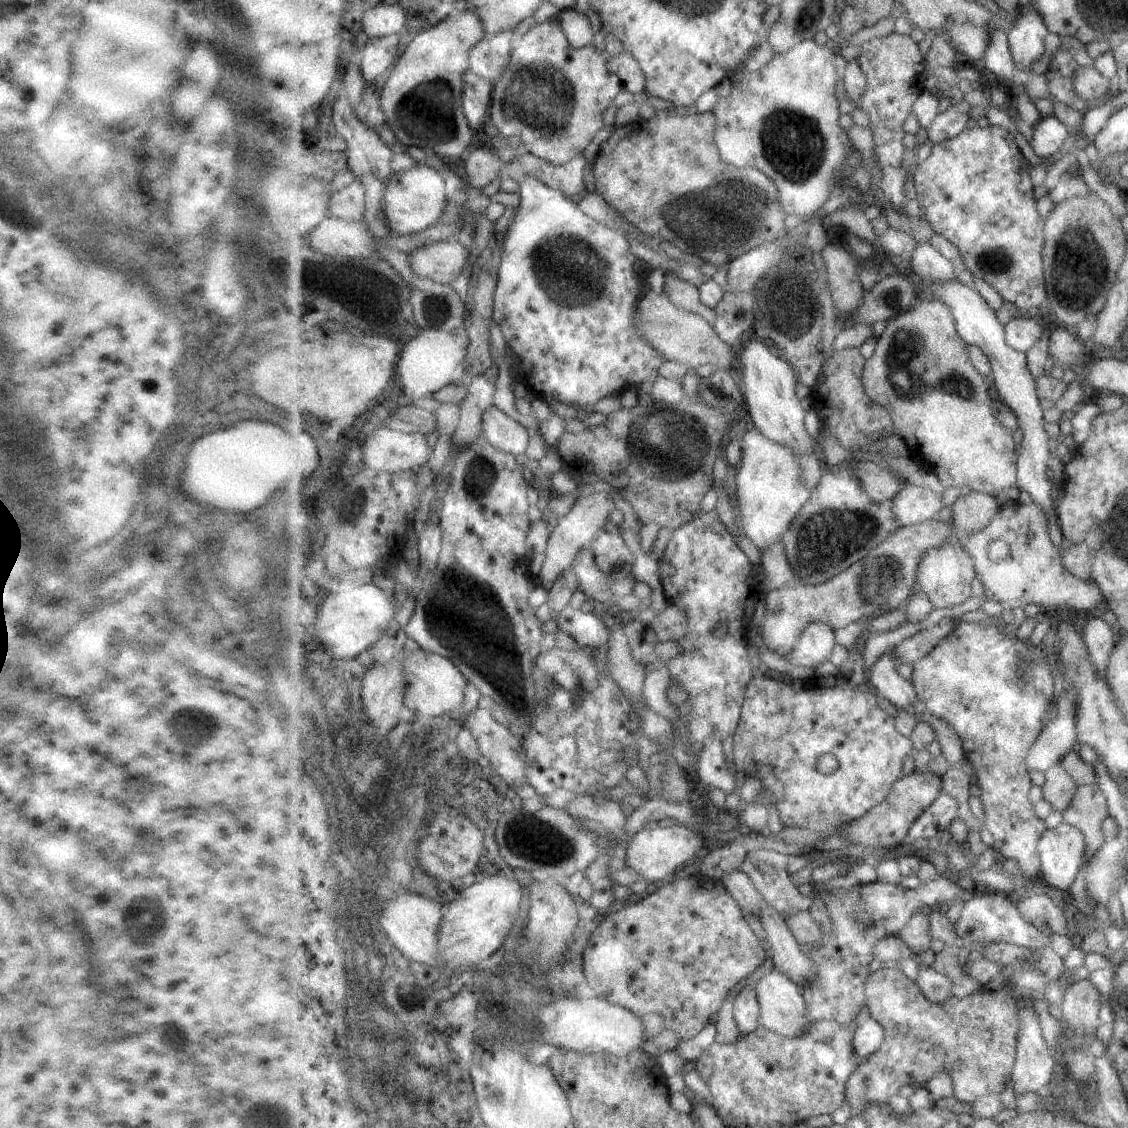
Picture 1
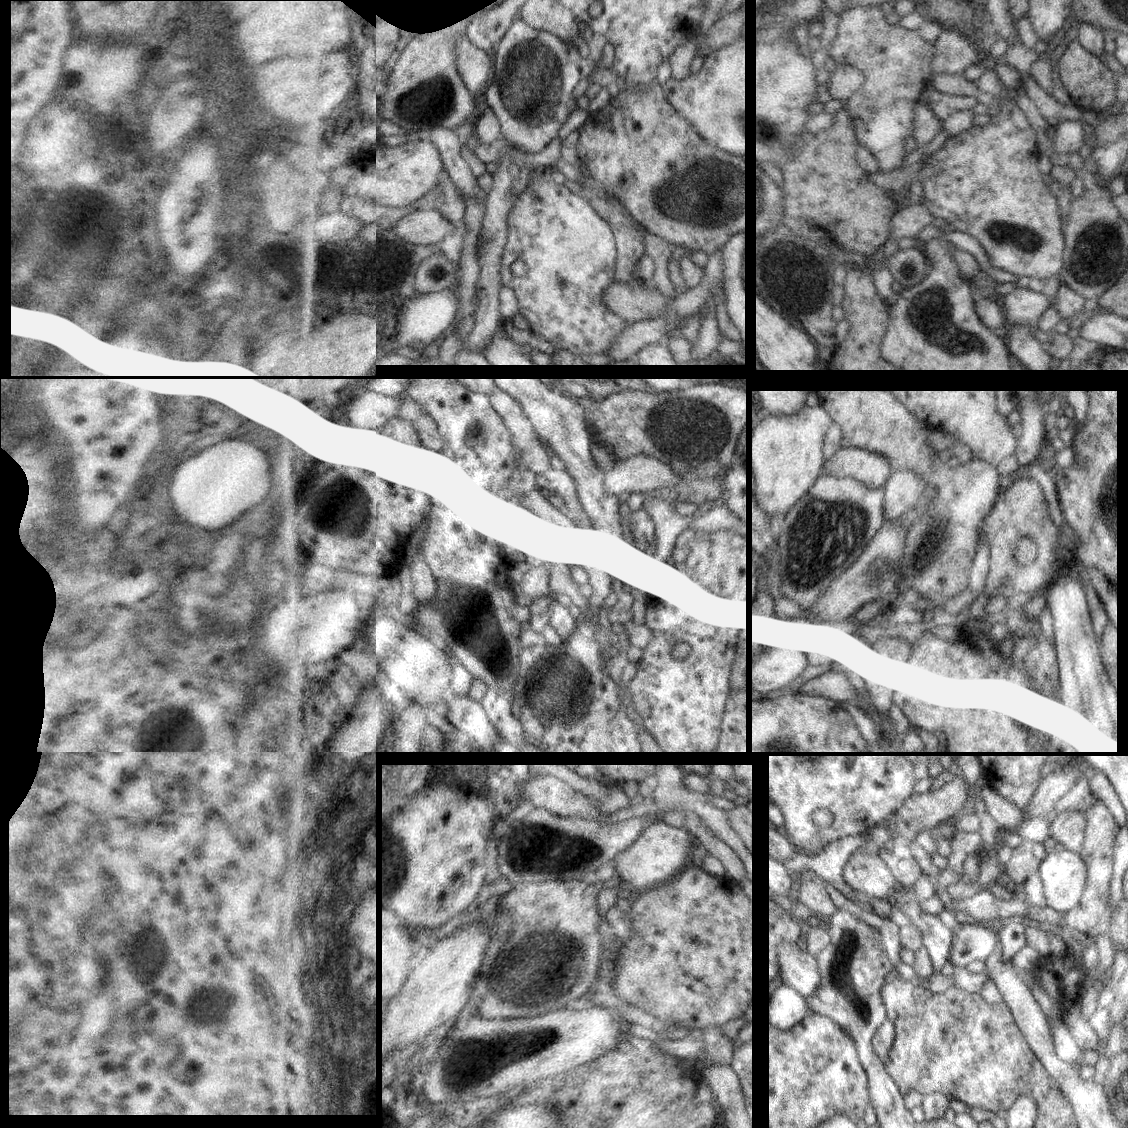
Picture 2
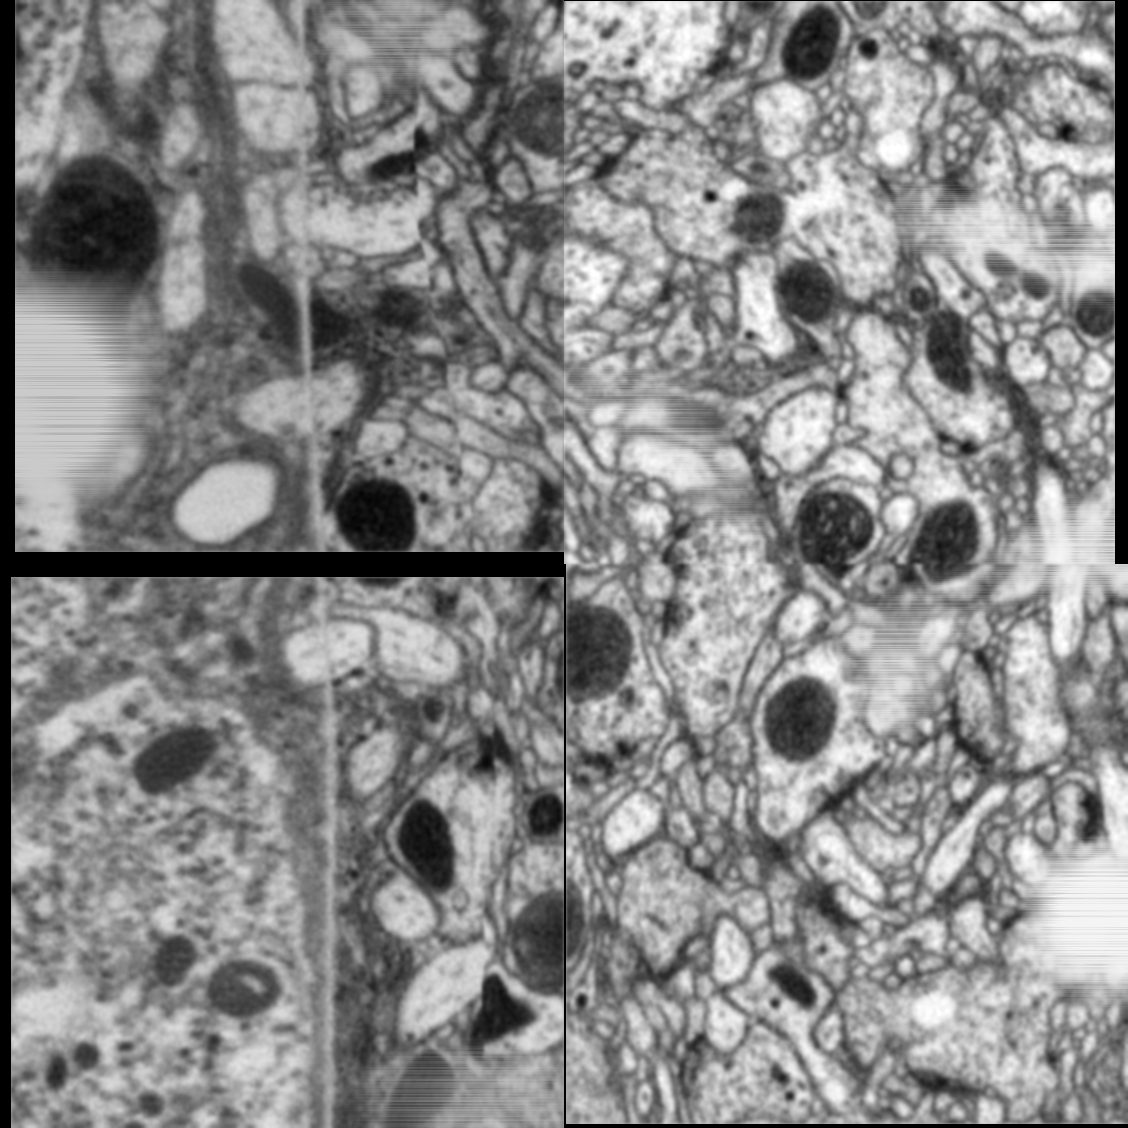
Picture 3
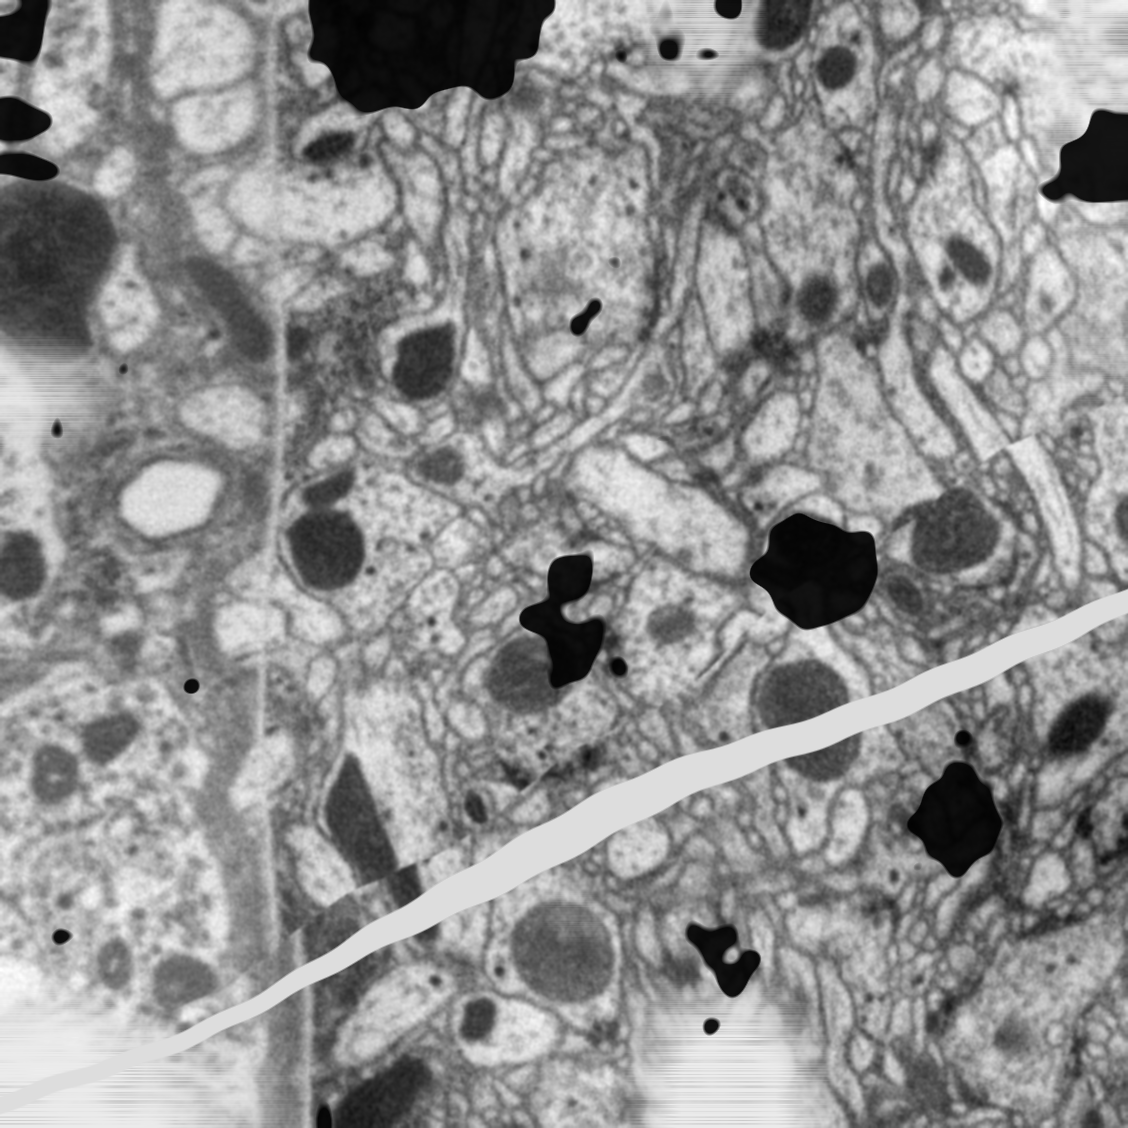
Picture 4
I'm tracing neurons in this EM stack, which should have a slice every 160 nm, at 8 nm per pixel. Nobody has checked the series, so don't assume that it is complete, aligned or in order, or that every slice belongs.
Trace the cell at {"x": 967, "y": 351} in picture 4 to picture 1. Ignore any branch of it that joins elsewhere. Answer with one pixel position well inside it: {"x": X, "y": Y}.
{"x": 1023, "y": 333}

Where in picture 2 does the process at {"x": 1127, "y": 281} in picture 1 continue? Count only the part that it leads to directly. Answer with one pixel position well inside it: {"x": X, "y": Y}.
{"x": 1122, "y": 300}

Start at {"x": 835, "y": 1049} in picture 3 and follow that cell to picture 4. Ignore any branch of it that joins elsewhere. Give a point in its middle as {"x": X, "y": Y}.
{"x": 864, "y": 1054}

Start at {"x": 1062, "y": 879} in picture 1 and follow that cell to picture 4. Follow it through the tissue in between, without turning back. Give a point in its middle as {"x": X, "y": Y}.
{"x": 1049, "y": 877}

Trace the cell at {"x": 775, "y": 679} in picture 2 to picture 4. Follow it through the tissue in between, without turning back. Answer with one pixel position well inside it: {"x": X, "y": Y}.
{"x": 770, "y": 621}

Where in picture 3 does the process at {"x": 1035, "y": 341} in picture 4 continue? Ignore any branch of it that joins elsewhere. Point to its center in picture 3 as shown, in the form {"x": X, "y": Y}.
{"x": 1098, "y": 370}

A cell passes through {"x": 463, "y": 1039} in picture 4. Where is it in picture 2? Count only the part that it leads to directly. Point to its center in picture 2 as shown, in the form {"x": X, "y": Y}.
{"x": 483, "y": 1060}

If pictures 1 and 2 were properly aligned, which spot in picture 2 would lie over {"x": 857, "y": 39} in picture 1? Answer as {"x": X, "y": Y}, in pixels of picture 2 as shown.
{"x": 845, "y": 29}

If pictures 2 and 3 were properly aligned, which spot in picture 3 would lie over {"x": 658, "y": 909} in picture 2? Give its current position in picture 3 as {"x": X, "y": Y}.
{"x": 633, "y": 885}

